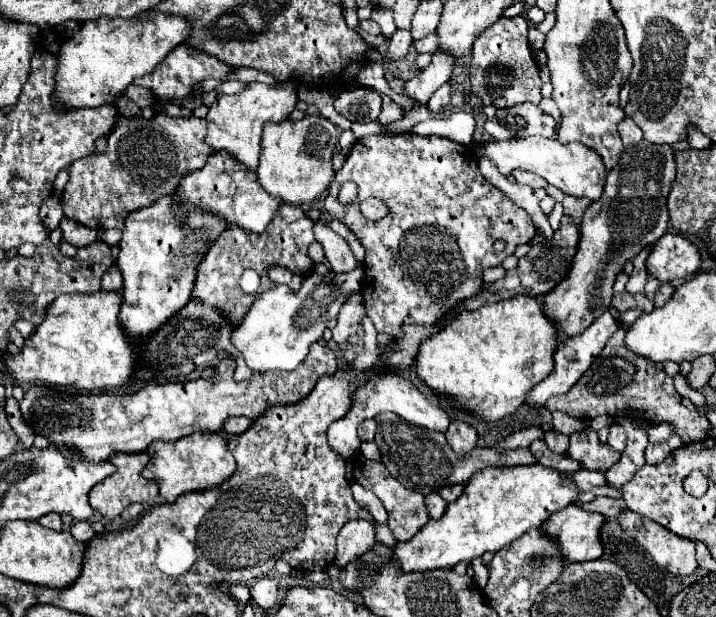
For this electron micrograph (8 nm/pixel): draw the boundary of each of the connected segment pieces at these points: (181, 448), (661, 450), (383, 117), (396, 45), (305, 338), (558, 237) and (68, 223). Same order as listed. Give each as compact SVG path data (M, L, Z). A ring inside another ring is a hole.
M189 434L189 438L179 438L175 442L153 442L147 454L149 464L145 466L141 476L157 482L165 502L175 502L185 492L217 486L235 472L235 458L227 450L227 442L219 434Z
M665 442L663 444L649 444L645 450L645 460L647 460L647 464L661 464L669 454L671 454L671 450Z
M375 90L375 92L377 92L383 98L383 106L378 119L381 124L387 125L391 122L404 118L403 109L398 104L396 104L390 97L382 92L377 90Z
M395 30L395 34L389 38L387 54L393 60L401 60L401 58L407 56L411 42L413 42L413 38L411 38L411 32L409 30Z
M363 270L349 274L329 274L327 278L309 274L299 292L291 292L287 286L277 286L255 298L247 310L243 322L233 330L231 344L241 352L247 366L253 372L269 370L293 370L309 352L309 346L321 338L327 322L339 314L345 294L361 290Z
M563 216L561 228L553 234L551 242L537 234L531 240L531 244L533 244L531 252L519 260L515 270L509 270L505 278L501 278L499 282L493 282L493 284L485 284L483 288L505 288L505 298L513 298L517 294L533 296L533 298L543 296L543 294L551 292L567 276L567 272L571 268L571 260L577 252L577 242L579 242L579 226L575 226L571 218Z
M63 218L59 228L63 230L63 240L67 240L69 244L81 248L81 246L87 246L91 244L93 240L99 238L99 232L97 230L91 230L87 226L81 226L79 222L73 222L71 218Z

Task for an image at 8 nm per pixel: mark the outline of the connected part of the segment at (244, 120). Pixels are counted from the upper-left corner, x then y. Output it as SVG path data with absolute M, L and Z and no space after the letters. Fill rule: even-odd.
M251 82L249 88L235 96L217 96L213 106L209 108L207 122L209 132L205 136L205 144L215 152L225 150L231 154L241 166L255 172L259 164L259 150L261 150L261 134L267 122L283 122L295 110L297 92L291 82L267 86L261 82Z

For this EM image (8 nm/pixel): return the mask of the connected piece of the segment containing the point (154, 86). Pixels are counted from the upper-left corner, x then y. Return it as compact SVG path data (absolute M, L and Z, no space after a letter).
M181 44L171 54L167 54L167 58L151 74L147 74L143 78L137 78L137 80L133 81L133 84L149 88L159 102L181 104L183 98L187 98L187 96L193 94L193 86L197 82L203 82L207 78L227 80L227 76L233 74L235 70L237 70L235 66L229 66L227 62L221 62L219 58L213 58L211 54L205 54L203 50L193 50L189 44Z

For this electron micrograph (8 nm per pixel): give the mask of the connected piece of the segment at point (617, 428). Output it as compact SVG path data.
M613 424L613 426L609 428L607 444L609 444L613 450L621 452L621 450L625 450L625 442L627 442L627 432L623 430L621 424Z

